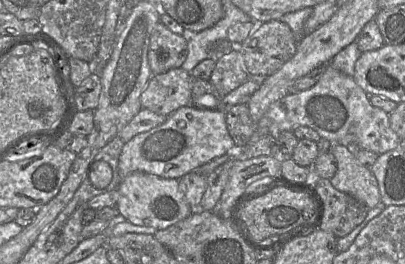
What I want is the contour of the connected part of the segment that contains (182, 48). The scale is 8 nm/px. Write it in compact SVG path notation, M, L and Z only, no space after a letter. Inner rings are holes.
M160 21L150 36L148 61L153 74L180 68L188 54L188 43L182 35L173 33Z

